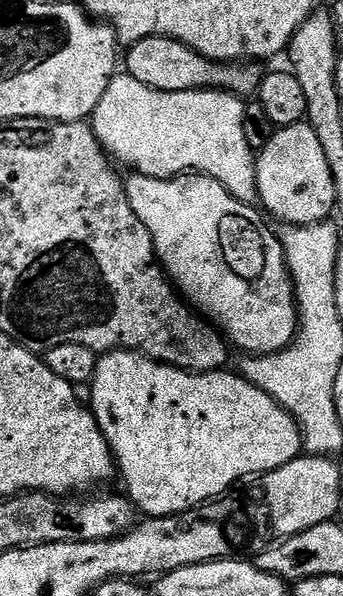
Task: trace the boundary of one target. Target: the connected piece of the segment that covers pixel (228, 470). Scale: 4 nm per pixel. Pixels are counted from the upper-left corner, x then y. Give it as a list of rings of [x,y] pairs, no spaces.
[[[110,351],[97,358],[96,372],[90,384],[90,390],[92,390],[90,410],[96,416],[98,425],[110,445],[112,458],[115,459],[118,468],[119,478],[124,478],[124,483],[128,486],[127,498],[131,499],[145,516],[181,515],[184,511],[191,511],[193,507],[219,500],[219,495],[231,483],[236,483],[239,479],[246,478],[247,475],[252,475],[251,477],[267,475],[268,472],[300,458],[302,454],[302,432],[296,418],[282,405],[278,405],[278,401],[274,401],[274,397],[270,397],[262,389],[255,387],[249,379],[244,378],[239,373],[231,375],[230,372],[231,370],[228,369],[201,371],[199,373],[184,371],[181,367],[171,367],[165,363],[158,363],[149,355],[142,355],[138,351]]]

